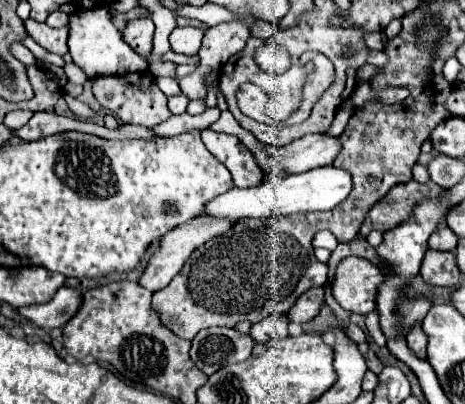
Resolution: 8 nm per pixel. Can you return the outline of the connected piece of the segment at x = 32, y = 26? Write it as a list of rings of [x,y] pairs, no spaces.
[[[27,19],[25,21],[25,29],[47,51],[57,53],[57,55],[65,55],[67,53],[67,37],[69,37],[69,29],[67,27],[51,29],[45,23],[39,23],[35,19]]]

